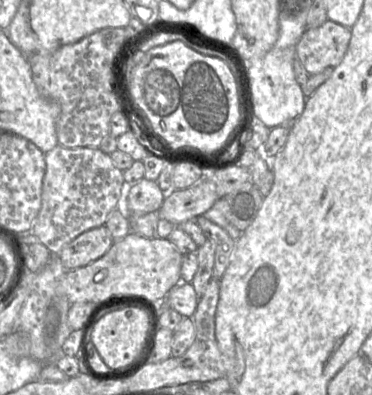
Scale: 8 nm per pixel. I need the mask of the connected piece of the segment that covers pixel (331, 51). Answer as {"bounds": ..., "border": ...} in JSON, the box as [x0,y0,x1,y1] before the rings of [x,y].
{"bounds":[296,20,351,75],"border":[[[327,20],[317,28],[308,28],[296,45],[296,58],[310,75],[338,66],[348,48],[351,30]]]}

